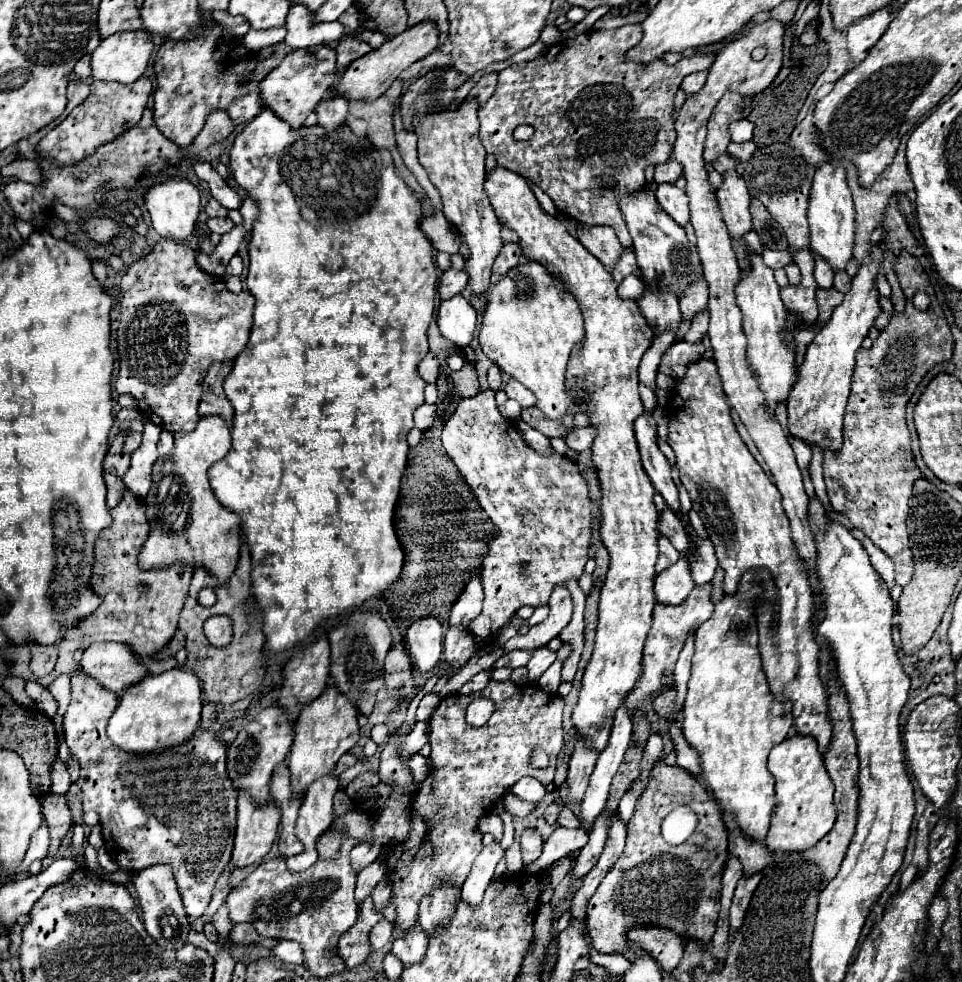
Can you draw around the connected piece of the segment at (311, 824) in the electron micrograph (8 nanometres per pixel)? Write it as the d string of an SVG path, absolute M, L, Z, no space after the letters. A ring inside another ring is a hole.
M325 775L307 789L295 823L295 835L303 843L303 851L287 859L287 867L291 871L303 873L317 861L315 841L333 819L333 797L337 789L339 777L335 775Z

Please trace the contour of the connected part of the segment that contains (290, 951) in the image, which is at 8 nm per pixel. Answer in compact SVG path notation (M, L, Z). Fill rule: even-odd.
M277 941L277 945L271 949L271 957L277 961L277 963L285 963L285 965L291 965L291 963L303 963L303 947L295 941Z

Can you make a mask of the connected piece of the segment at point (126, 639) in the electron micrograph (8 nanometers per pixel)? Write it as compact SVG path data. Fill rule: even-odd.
M125 491L123 501L111 509L113 523L101 533L101 541L95 543L97 563L93 567L91 587L103 595L99 611L91 613L79 623L79 629L91 641L119 641L131 645L141 657L153 657L159 653L175 635L177 621L187 599L191 569L185 565L171 565L165 569L141 571L138 566L138 555L141 545L149 533L149 521L143 511L143 501L133 493ZM139 583L145 583L147 589L141 591Z

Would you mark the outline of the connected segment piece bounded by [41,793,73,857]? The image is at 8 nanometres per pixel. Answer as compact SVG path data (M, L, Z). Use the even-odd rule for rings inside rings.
M49 793L41 805L43 805L43 817L45 817L49 833L51 833L49 857L53 857L61 845L61 839L69 833L69 829L73 825L73 817L67 807L67 799L61 795Z

